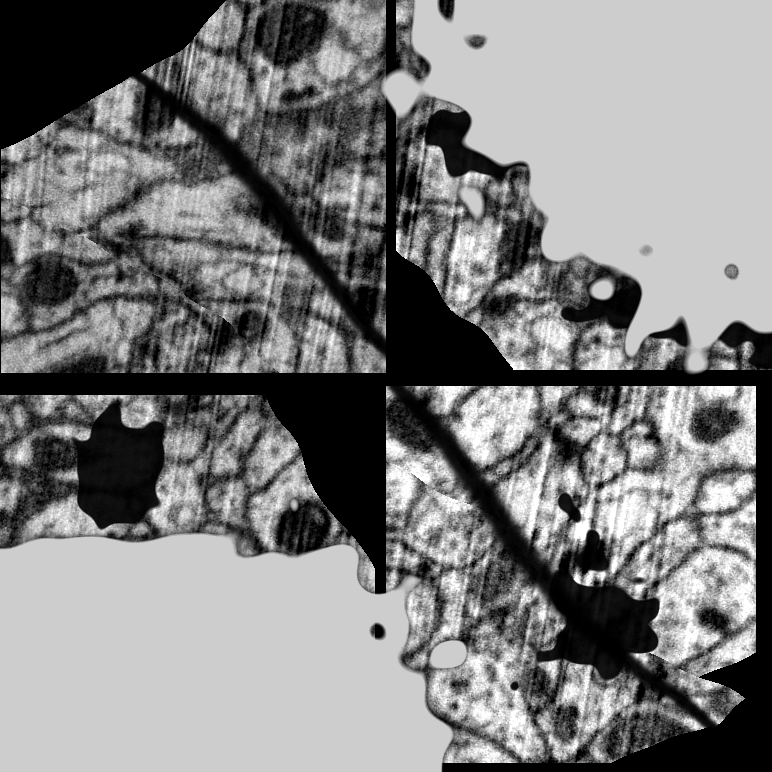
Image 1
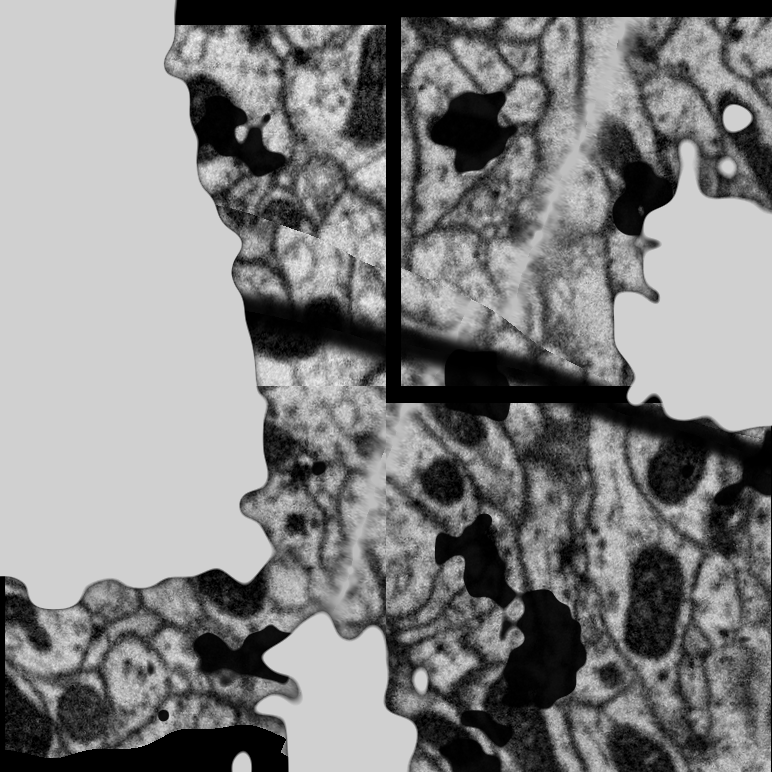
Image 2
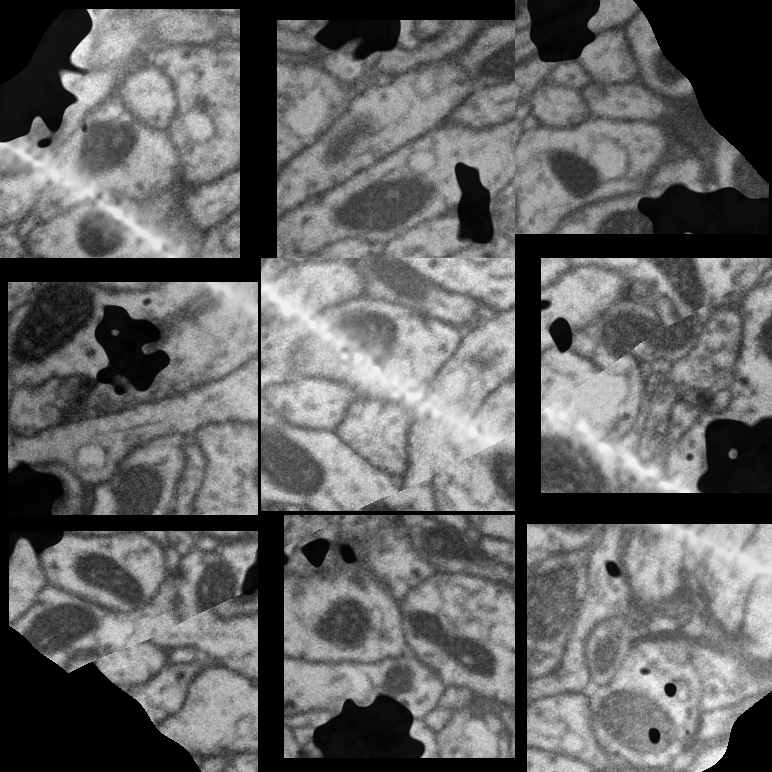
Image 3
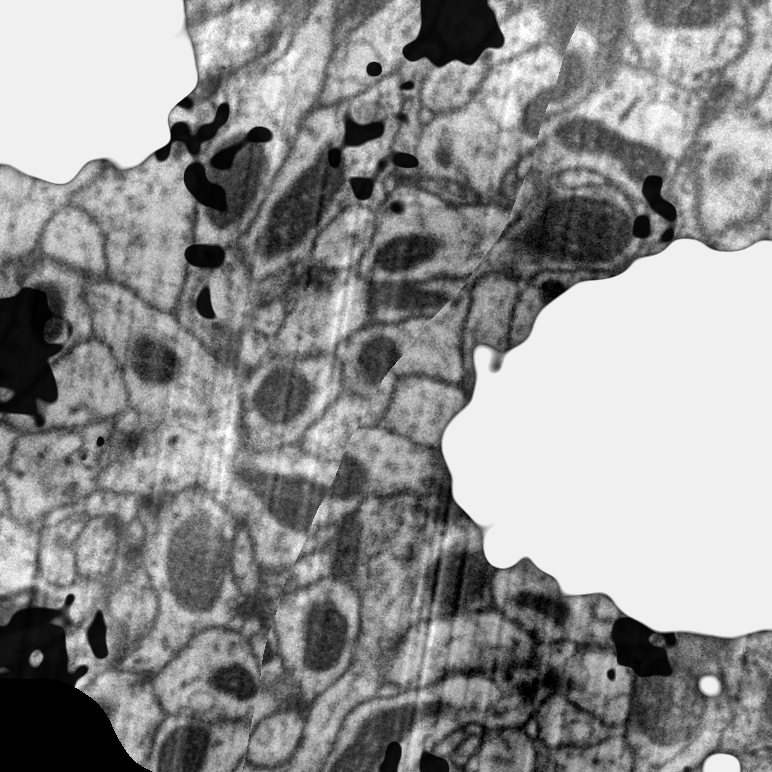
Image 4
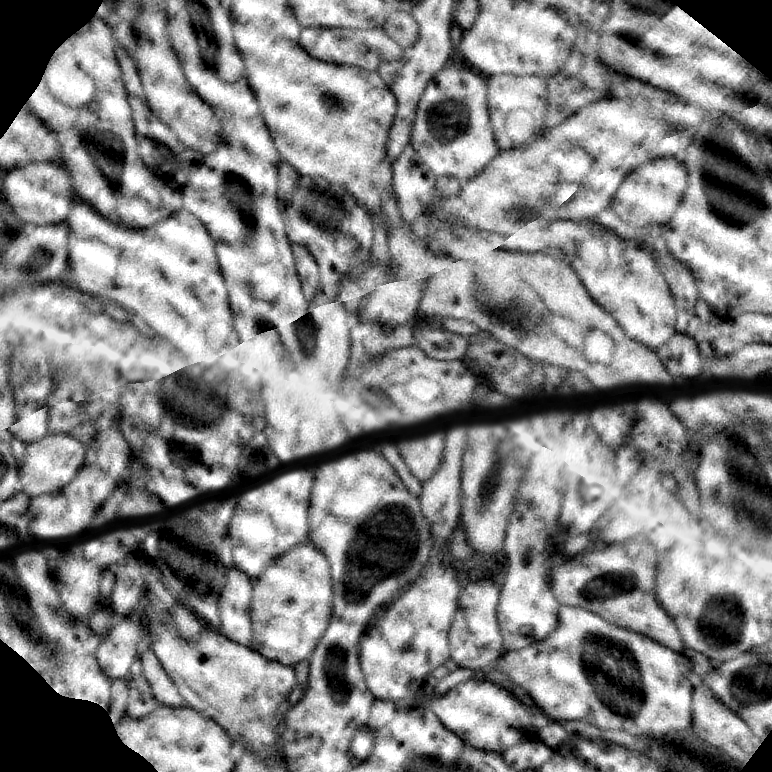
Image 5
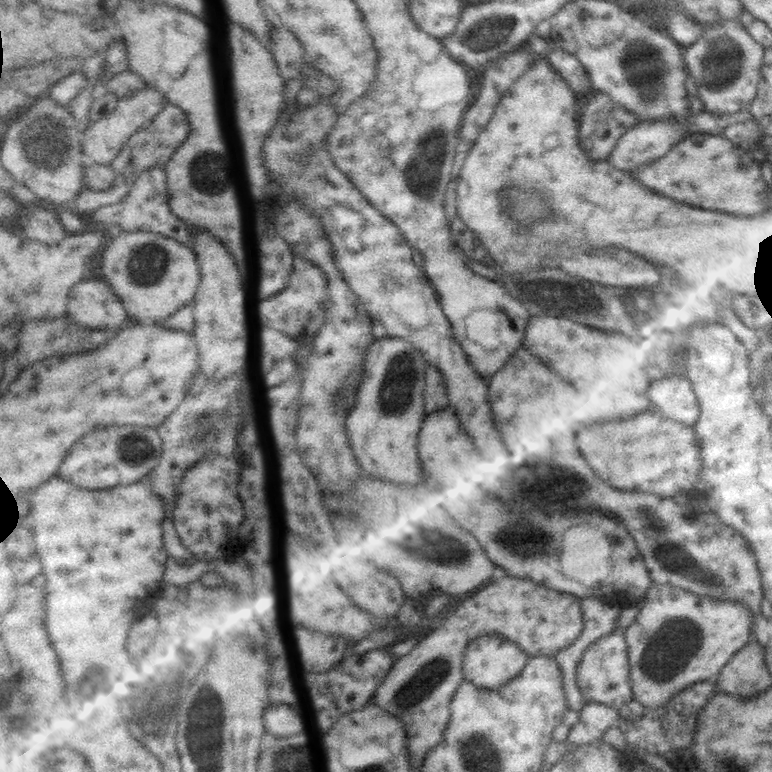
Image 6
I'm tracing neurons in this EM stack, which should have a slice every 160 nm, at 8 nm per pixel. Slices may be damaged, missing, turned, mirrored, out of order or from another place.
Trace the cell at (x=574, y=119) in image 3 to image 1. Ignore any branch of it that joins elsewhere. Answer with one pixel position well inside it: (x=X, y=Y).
(x=176, y=488)

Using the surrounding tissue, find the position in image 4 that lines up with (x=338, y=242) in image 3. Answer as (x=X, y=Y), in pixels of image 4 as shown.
(x=263, y=277)

